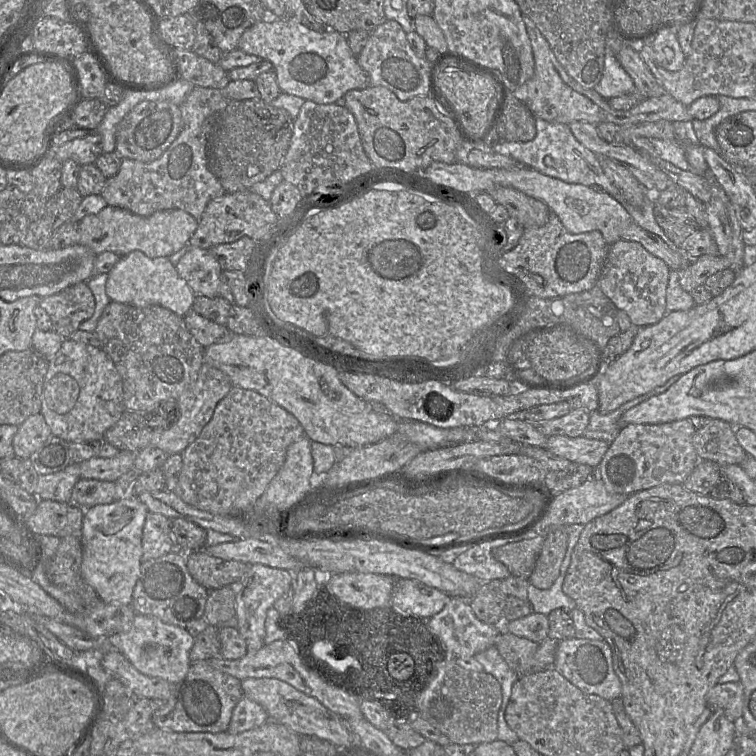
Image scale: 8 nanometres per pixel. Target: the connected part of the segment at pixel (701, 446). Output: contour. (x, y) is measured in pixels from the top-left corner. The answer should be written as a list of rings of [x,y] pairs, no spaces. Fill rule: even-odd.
[[[711,419],[697,429],[693,445],[700,460],[709,460],[718,466],[741,465],[748,456],[737,440],[735,427],[720,419]]]

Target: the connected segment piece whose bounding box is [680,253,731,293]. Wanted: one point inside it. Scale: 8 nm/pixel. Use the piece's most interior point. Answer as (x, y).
(699, 270)

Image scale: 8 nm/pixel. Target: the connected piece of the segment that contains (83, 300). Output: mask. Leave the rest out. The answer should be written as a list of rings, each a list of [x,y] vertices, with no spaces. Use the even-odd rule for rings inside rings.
[[[78,282],[41,298],[39,305],[50,316],[53,330],[68,339],[83,321],[93,315],[95,299],[87,282]]]

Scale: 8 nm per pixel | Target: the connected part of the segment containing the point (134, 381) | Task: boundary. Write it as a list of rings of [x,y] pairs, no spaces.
[[[110,301],[95,329],[103,349],[114,362],[123,380],[125,410],[147,412],[164,401],[176,401],[198,378],[204,349],[187,329],[184,318],[159,305],[136,307]]]

